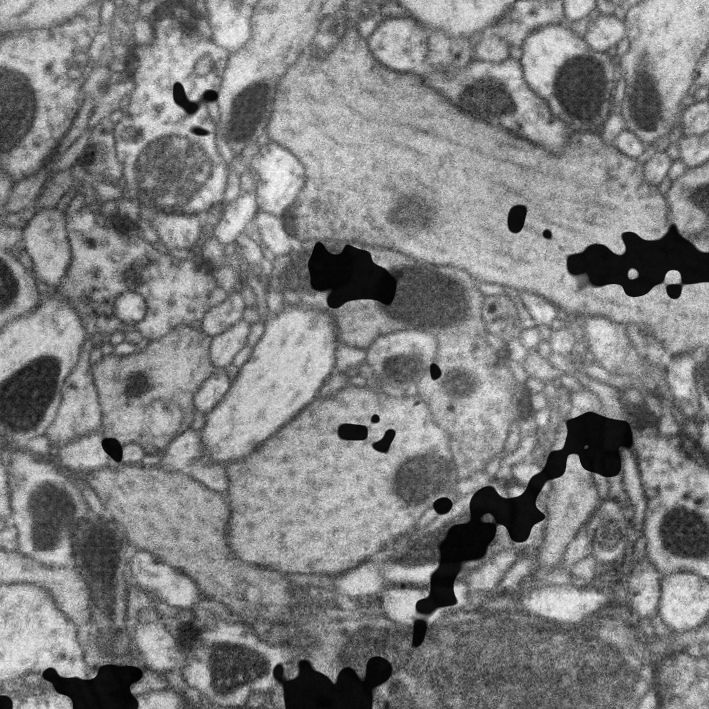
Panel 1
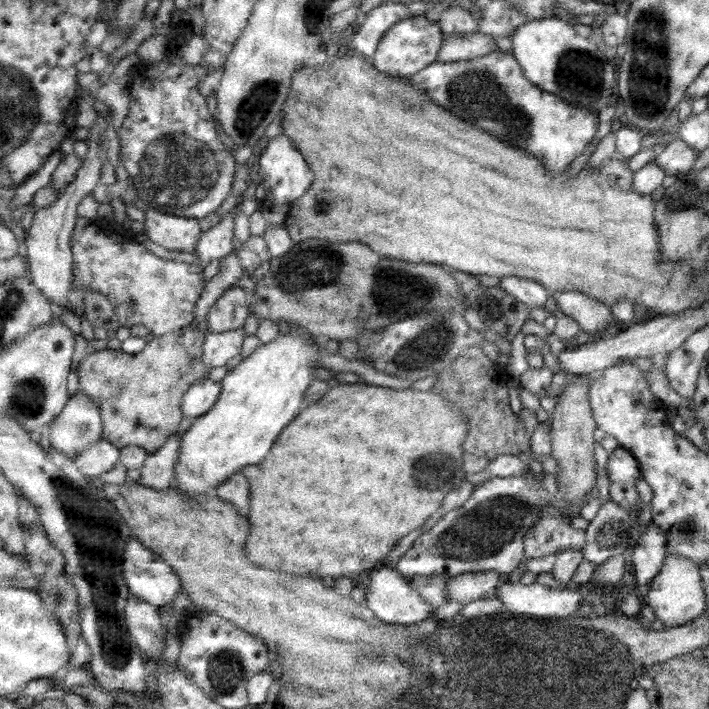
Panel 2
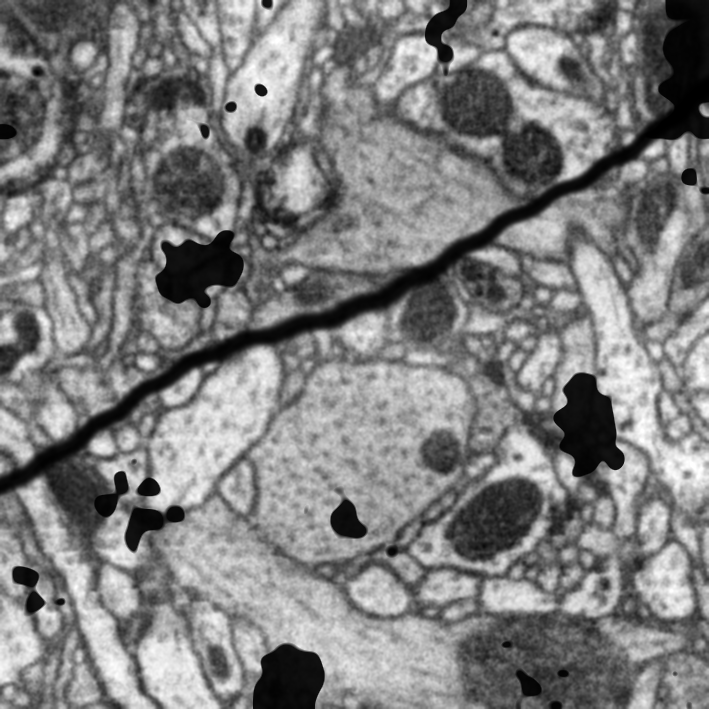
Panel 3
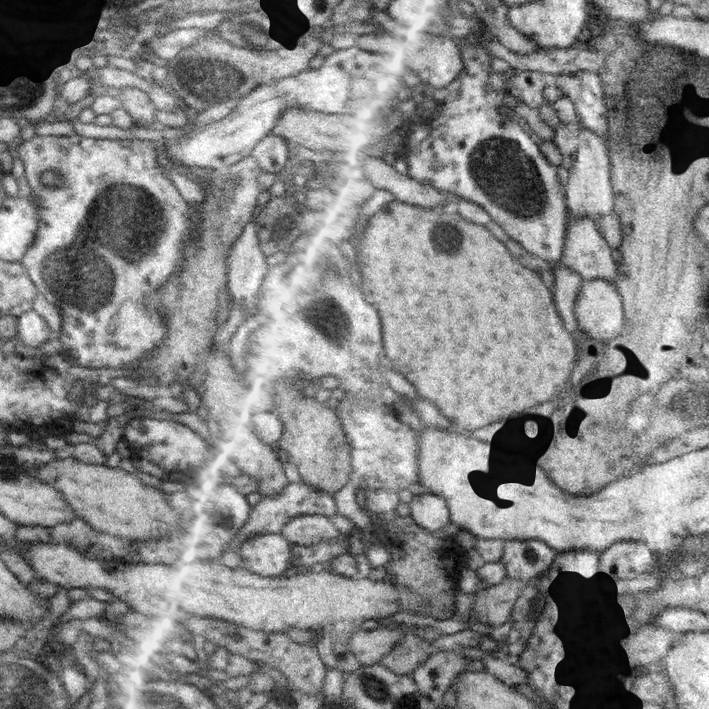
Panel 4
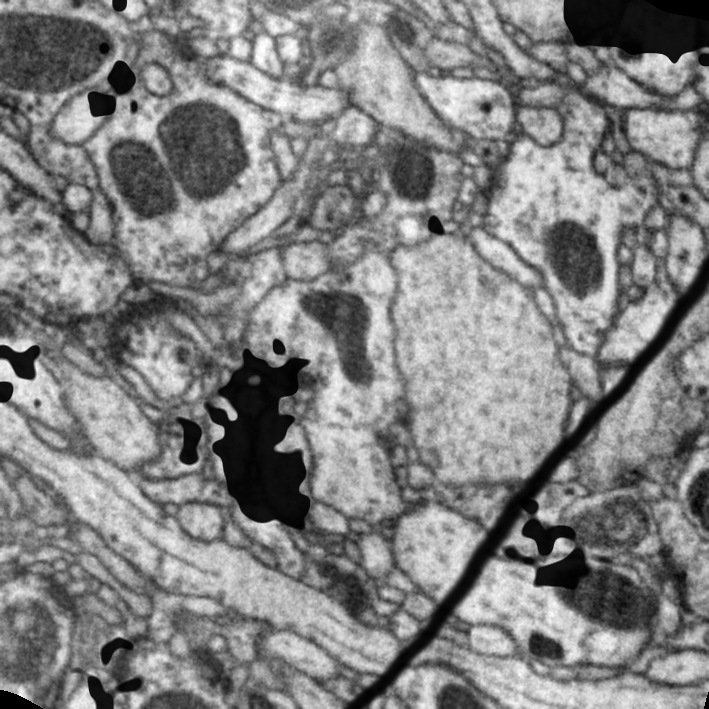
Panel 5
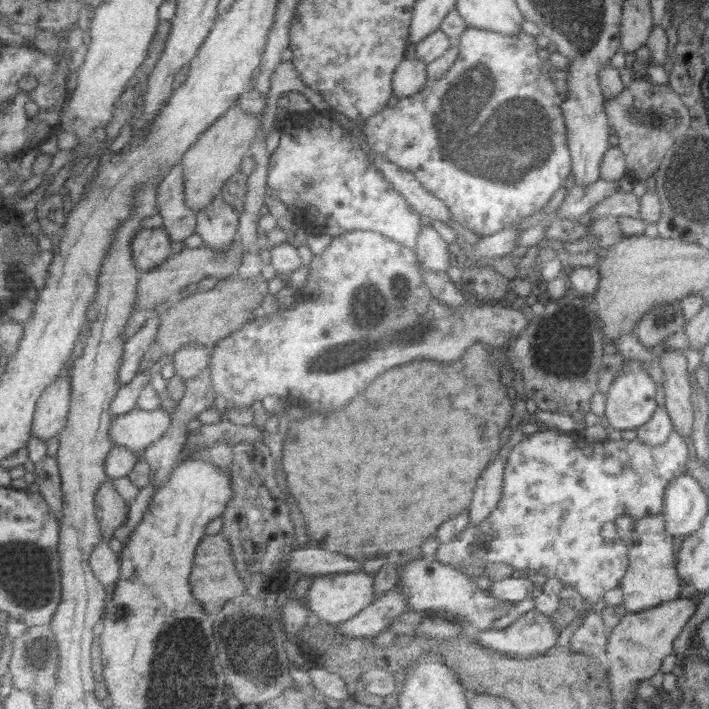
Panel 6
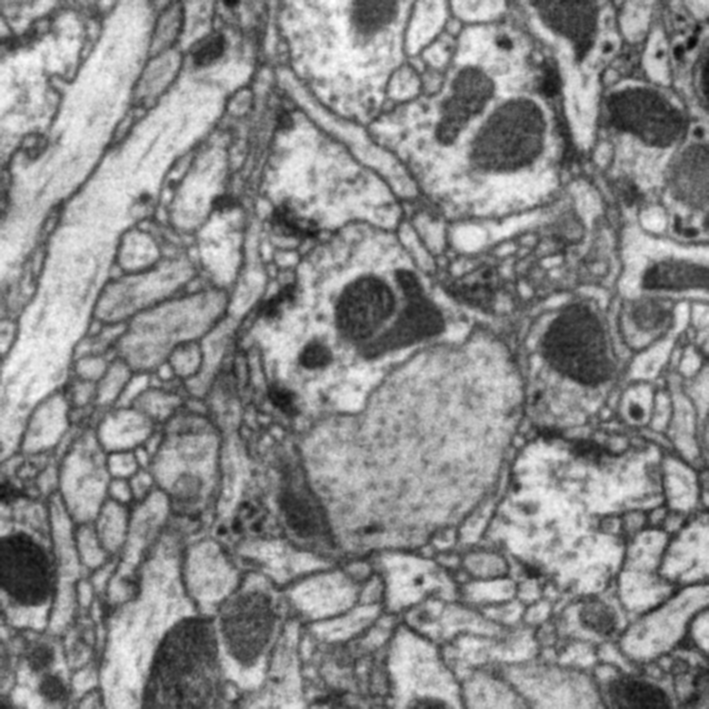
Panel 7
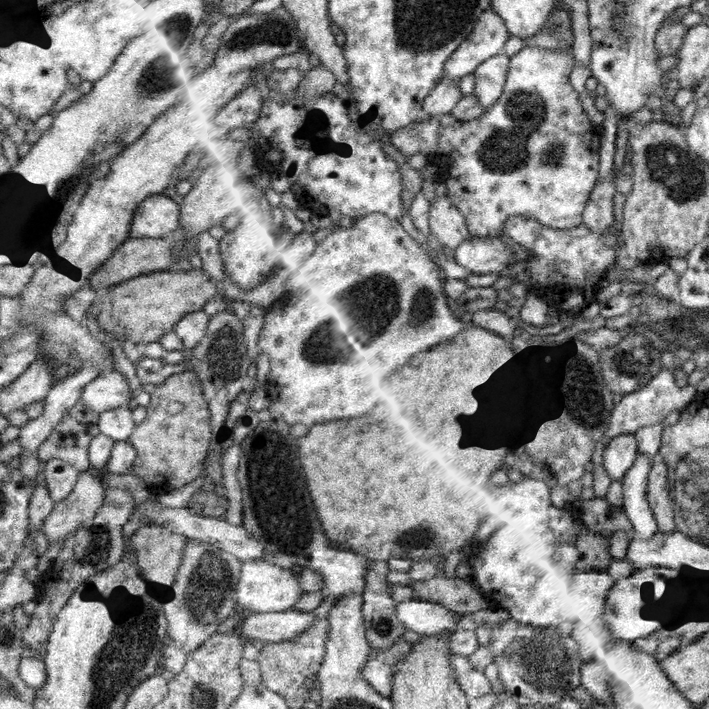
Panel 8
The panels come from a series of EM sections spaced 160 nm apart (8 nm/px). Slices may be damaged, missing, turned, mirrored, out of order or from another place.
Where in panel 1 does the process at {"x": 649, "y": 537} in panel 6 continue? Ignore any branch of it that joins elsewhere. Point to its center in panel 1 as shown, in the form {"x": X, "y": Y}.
{"x": 687, "y": 600}

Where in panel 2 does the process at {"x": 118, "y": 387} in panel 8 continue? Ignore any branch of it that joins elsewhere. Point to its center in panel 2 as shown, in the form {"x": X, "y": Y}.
{"x": 204, "y": 395}

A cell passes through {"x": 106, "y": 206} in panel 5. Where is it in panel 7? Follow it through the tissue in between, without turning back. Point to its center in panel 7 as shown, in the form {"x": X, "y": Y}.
{"x": 405, "y": 86}

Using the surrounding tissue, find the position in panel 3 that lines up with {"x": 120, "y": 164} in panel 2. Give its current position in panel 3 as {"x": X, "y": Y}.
{"x": 126, "y": 175}

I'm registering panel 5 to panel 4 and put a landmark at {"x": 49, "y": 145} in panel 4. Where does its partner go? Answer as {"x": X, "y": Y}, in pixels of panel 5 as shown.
{"x": 162, "y": 41}

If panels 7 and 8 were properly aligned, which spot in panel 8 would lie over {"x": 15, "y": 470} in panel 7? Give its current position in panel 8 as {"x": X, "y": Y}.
{"x": 4, "y": 410}

